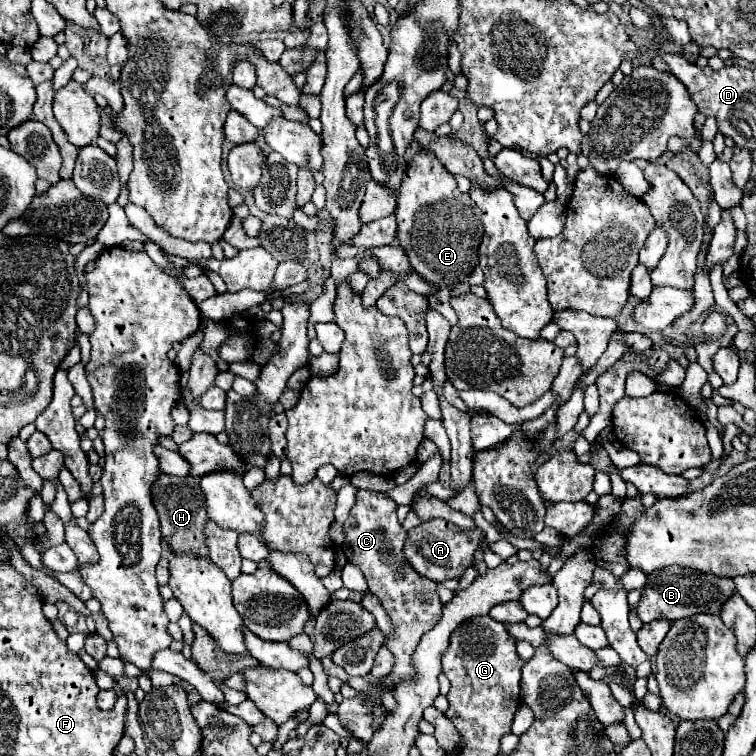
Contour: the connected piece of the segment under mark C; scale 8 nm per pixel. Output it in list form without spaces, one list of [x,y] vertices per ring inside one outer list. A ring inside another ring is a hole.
[[[356,490],[356,502],[350,510],[348,520],[344,522],[344,536],[342,550],[354,566],[362,570],[368,582],[368,590],[380,600],[382,608],[388,612],[394,624],[394,636],[386,636],[386,646],[394,650],[394,670],[388,674],[382,682],[378,682],[382,688],[392,688],[400,678],[412,676],[410,656],[414,654],[416,644],[420,642],[422,634],[432,630],[440,616],[442,616],[442,602],[436,592],[436,584],[428,578],[418,576],[402,554],[402,544],[406,540],[406,530],[396,518],[398,504],[380,492],[370,490]]]

